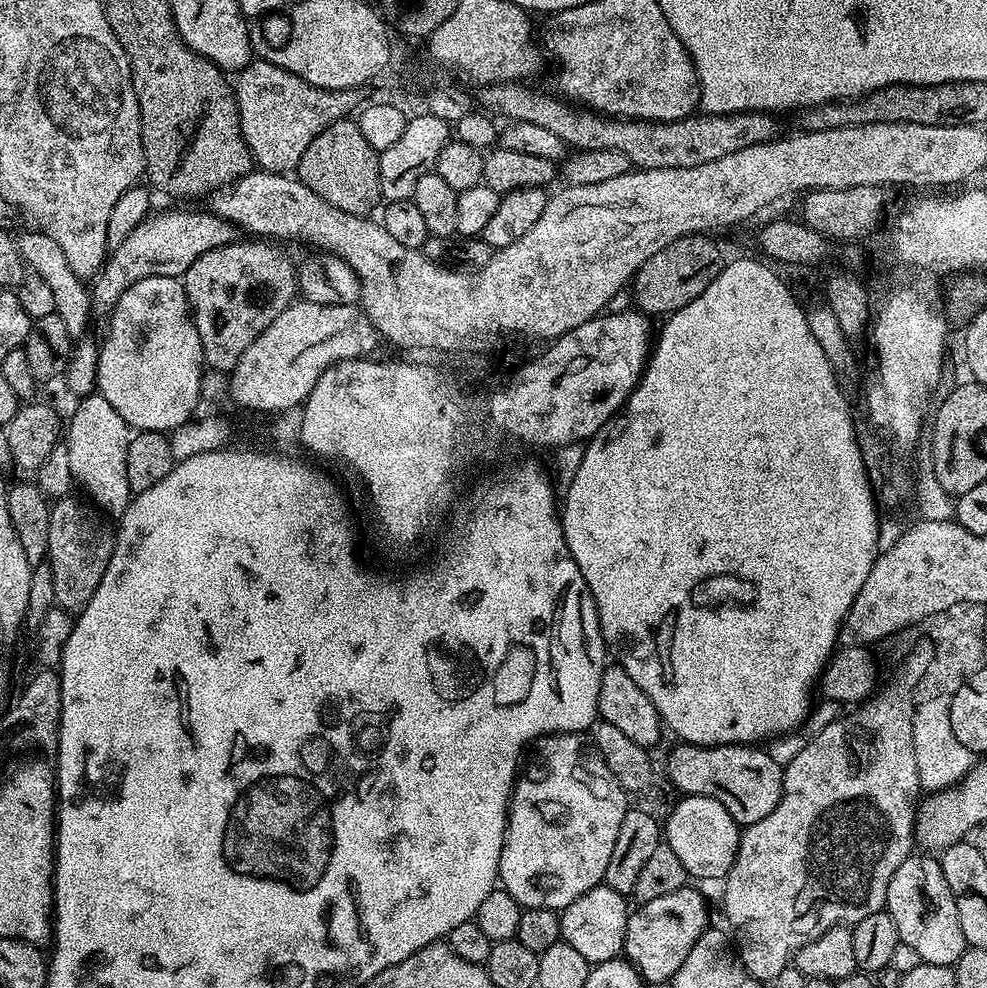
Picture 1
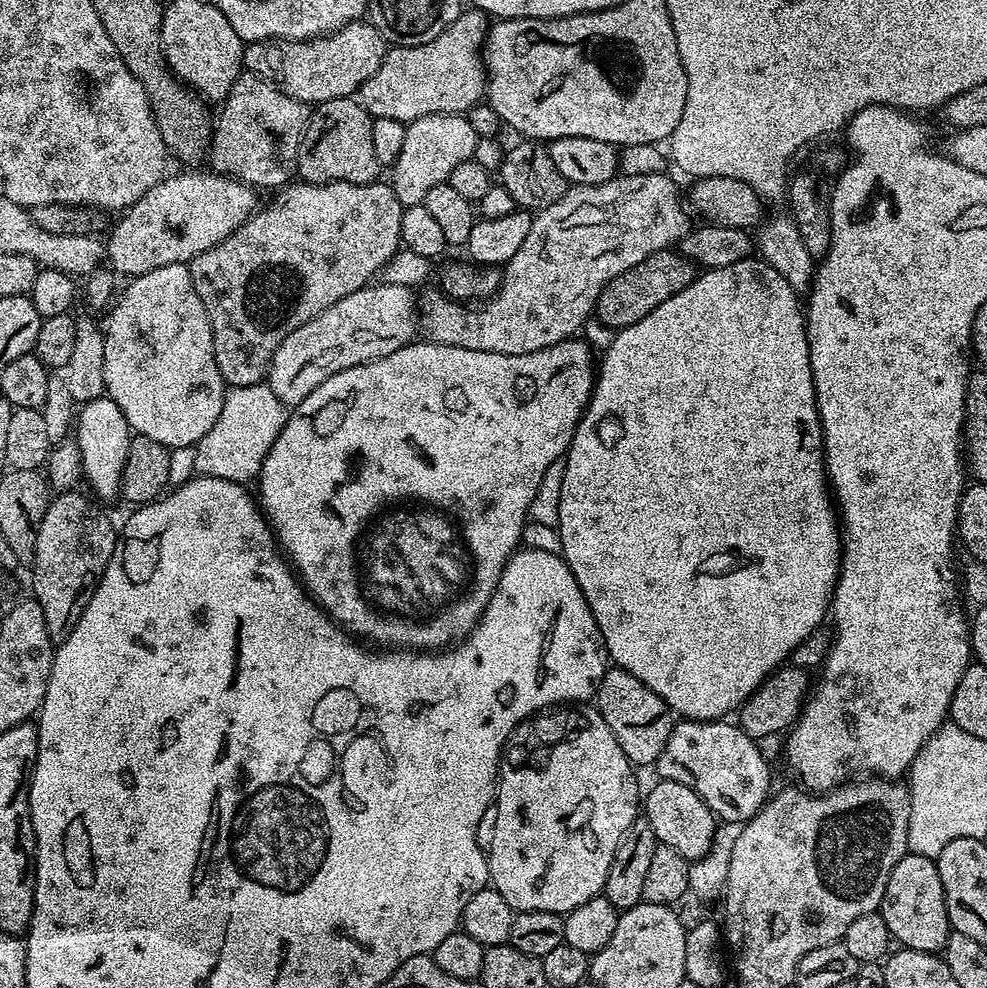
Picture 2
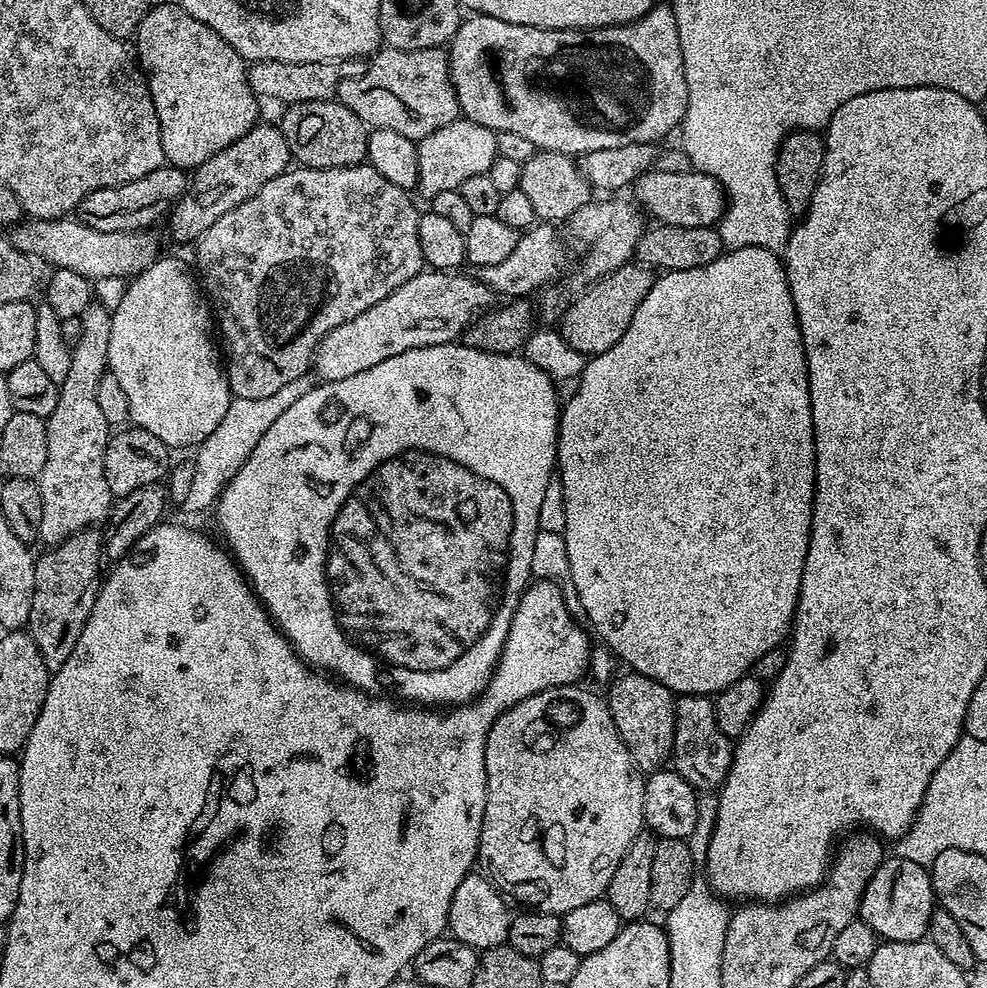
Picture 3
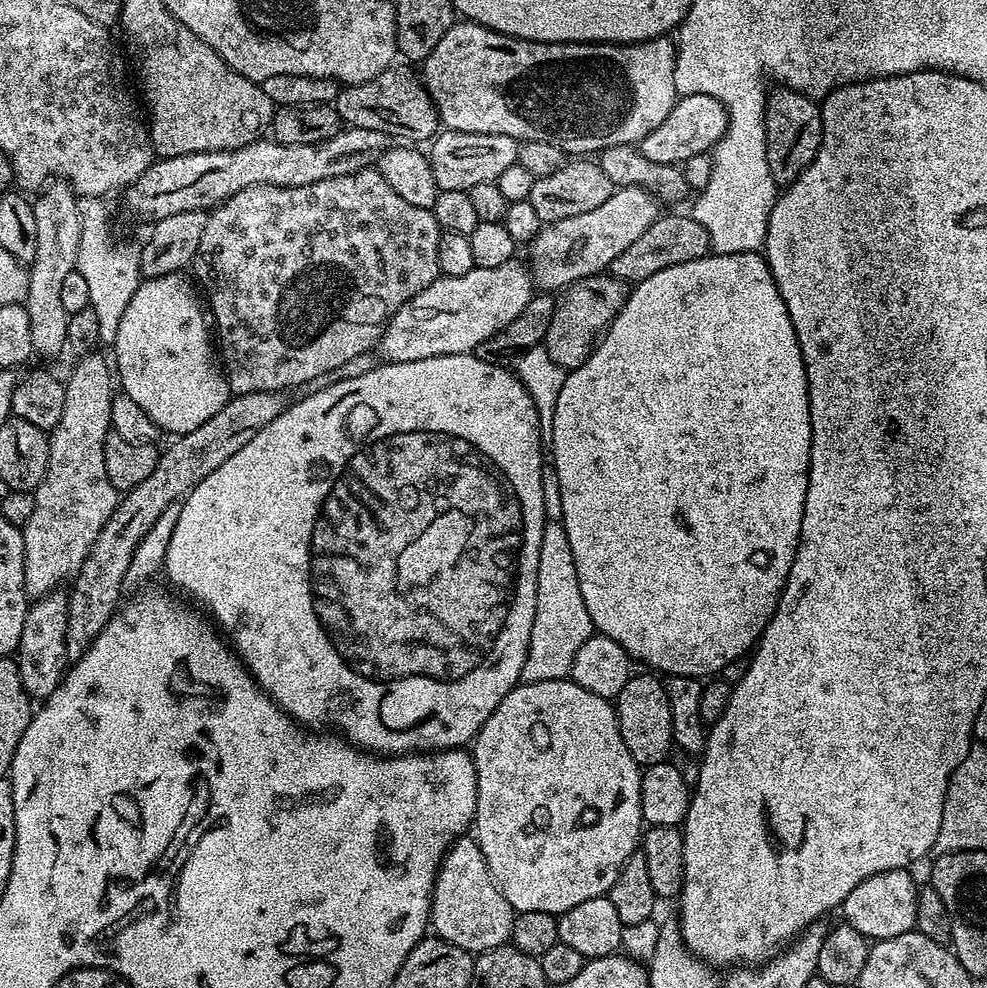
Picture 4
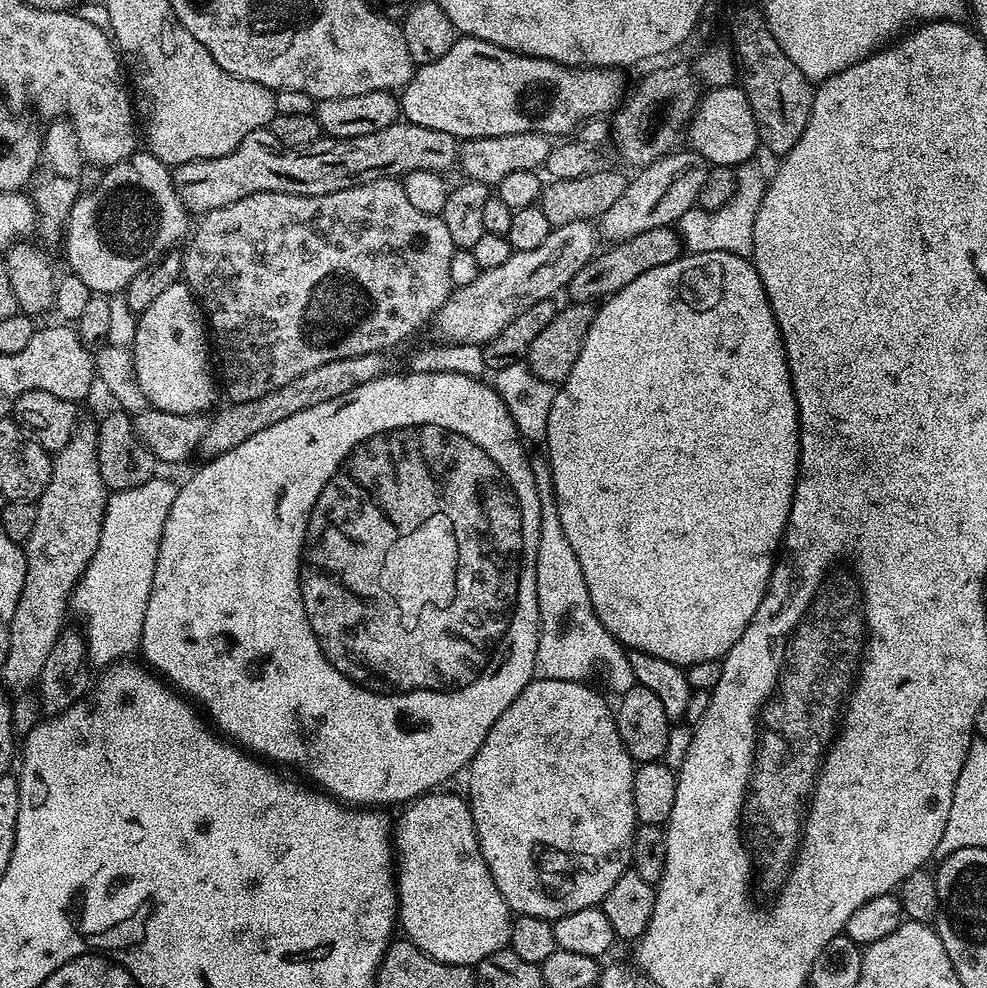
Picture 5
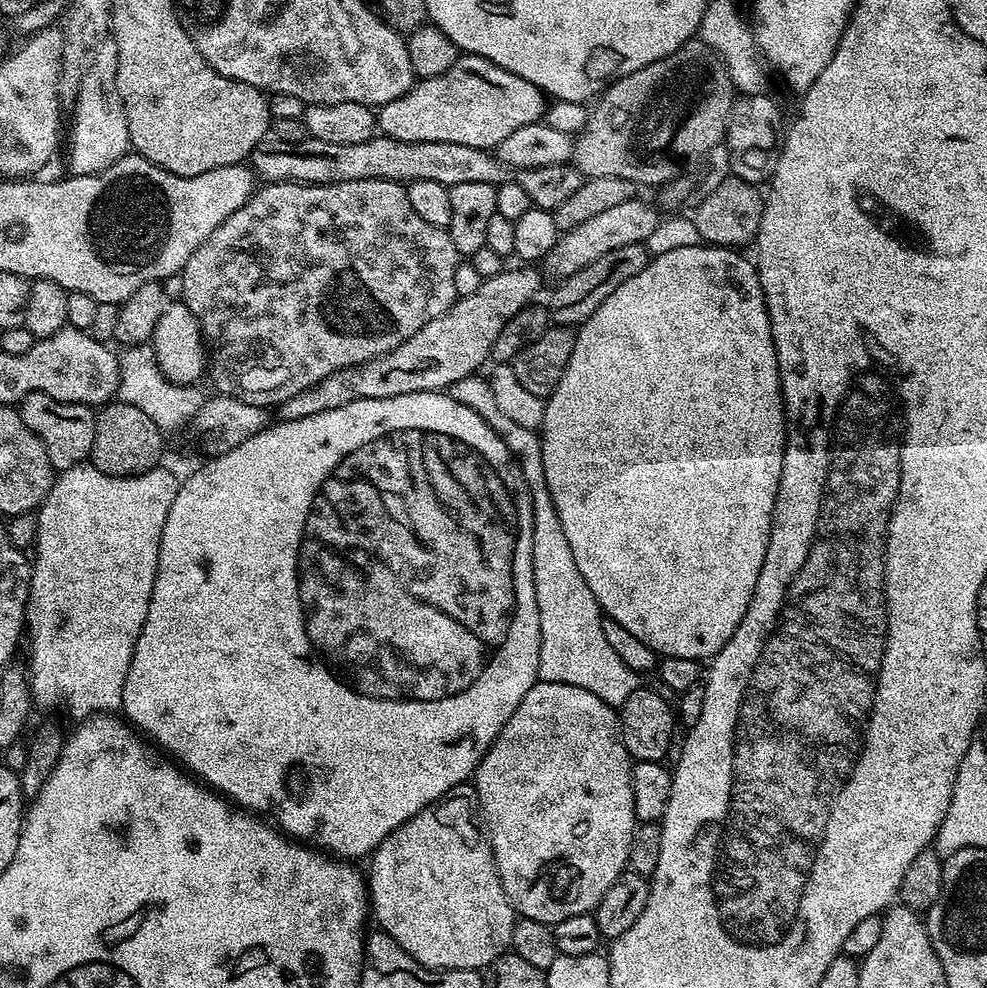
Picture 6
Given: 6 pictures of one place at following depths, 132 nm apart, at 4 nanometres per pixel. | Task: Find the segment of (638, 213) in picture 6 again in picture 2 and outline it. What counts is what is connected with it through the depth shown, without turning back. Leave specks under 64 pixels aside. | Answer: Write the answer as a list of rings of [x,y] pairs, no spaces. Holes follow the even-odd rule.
[[[373,282],[362,290],[354,290],[354,294],[346,294],[334,306],[322,310],[318,318],[310,318],[298,330],[294,330],[278,346],[274,352],[274,358],[268,367],[266,377],[267,386],[277,395],[284,405],[295,406],[303,400],[326,378],[338,374],[342,370],[350,370],[359,364],[368,364],[378,358],[386,358],[394,354],[394,350],[405,348],[406,345],[413,343],[415,332],[418,332],[418,300],[415,300],[413,289],[406,286],[394,286],[383,282]]]

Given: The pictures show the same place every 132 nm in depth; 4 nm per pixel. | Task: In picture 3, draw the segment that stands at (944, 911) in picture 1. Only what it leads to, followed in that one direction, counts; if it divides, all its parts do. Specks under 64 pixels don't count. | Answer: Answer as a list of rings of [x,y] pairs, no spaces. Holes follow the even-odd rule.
[[[892,854],[874,870],[874,878],[870,878],[860,899],[858,916],[876,931],[881,941],[914,942],[927,937],[932,909],[937,904],[929,869],[918,862],[910,862],[905,856]]]

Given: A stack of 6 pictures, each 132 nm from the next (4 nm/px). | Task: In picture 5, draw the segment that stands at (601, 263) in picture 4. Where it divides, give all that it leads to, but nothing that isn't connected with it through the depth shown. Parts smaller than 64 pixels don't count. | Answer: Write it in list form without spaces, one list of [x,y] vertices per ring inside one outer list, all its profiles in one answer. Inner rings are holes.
[[[677,150],[669,156],[663,156],[653,164],[645,164],[639,169],[640,172],[635,177],[629,179],[626,190],[622,193],[622,198],[610,206],[604,215],[599,217],[598,232],[604,236],[608,242],[619,242],[626,238],[634,238],[634,234],[642,234],[642,230],[654,230],[655,228],[667,228],[675,225],[691,208],[697,207],[697,200],[700,192],[707,182],[710,165],[702,158],[702,154],[691,150]]]

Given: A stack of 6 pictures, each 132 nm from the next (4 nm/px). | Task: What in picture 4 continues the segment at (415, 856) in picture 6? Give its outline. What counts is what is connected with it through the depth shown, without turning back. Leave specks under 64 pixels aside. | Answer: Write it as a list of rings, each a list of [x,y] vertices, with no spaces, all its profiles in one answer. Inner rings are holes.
[[[465,834],[455,840],[448,847],[448,853],[436,871],[436,885],[432,891],[431,931],[441,940],[479,954],[509,943],[512,923],[516,918],[517,913],[498,890],[475,839]]]

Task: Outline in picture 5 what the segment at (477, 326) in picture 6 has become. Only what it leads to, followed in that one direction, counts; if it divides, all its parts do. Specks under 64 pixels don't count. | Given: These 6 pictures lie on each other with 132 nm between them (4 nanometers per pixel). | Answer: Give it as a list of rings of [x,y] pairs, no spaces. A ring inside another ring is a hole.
[[[371,352],[354,358],[338,358],[334,362],[326,362],[326,366],[318,366],[318,370],[310,370],[299,378],[294,378],[294,382],[286,382],[286,386],[278,386],[278,390],[270,394],[262,394],[262,398],[237,404],[229,403],[228,408],[222,409],[216,417],[211,417],[200,443],[199,455],[211,458],[226,454],[226,450],[234,450],[234,446],[246,442],[246,438],[275,426],[285,418],[291,418],[301,410],[310,410],[310,406],[318,406],[318,402],[330,402],[330,398],[342,398],[342,394],[350,394],[350,390],[389,371],[386,357],[384,352]]]

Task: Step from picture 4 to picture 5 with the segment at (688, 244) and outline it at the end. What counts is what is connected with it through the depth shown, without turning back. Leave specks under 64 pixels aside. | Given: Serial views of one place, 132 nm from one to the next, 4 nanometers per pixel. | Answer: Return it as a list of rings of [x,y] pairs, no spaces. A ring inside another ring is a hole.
[[[675,227],[642,230],[642,234],[634,234],[634,238],[613,243],[608,249],[597,251],[574,278],[570,278],[566,289],[567,298],[574,304],[592,304],[613,296],[622,286],[630,286],[638,274],[646,274],[646,270],[654,270],[654,266],[666,266],[666,262],[674,262],[682,254],[682,241]]]

